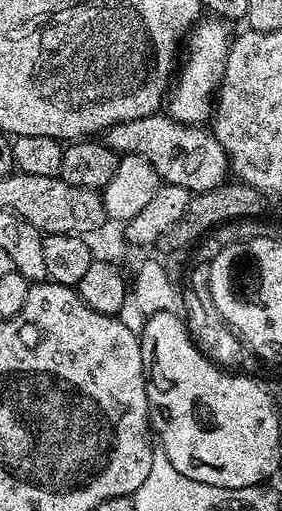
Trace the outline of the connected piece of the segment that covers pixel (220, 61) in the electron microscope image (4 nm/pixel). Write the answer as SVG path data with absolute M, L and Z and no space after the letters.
M208 17L191 28L186 39L188 56L184 59L184 68L181 71L179 68L174 79L174 86L166 99L167 114L177 119L179 123L204 125L209 122L214 111L213 96L217 94L220 80L224 77L224 66L230 46L228 27L227 22L216 17Z

